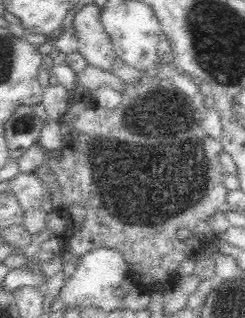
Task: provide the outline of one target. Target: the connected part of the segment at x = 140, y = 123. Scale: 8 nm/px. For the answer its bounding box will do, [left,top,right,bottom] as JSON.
[17,36,228,290]

